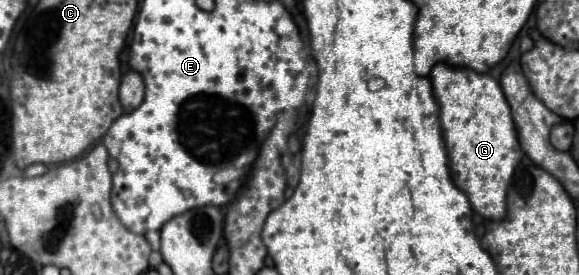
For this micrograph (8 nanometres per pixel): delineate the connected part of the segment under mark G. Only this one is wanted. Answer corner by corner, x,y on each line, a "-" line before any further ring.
437,63
429,77
441,111
441,129
455,185
467,193
471,207
479,215
503,219
507,187
523,151
501,85
489,73
451,67
447,63

